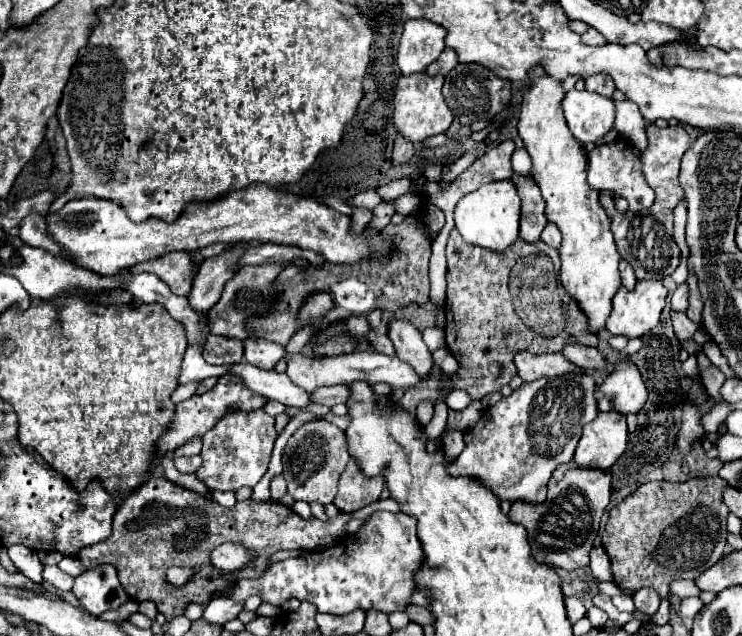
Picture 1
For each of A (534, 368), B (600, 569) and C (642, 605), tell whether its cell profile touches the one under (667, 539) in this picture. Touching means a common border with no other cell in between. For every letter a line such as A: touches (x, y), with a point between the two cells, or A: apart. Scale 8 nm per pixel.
A: apart
B: touches (609, 561)
C: touches (649, 587)

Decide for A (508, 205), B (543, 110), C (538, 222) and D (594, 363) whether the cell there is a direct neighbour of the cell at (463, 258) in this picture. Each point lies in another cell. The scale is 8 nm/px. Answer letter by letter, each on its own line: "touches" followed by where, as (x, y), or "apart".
A: touches (481, 245)
B: touches (559, 258)
C: touches (528, 241)
D: touches (578, 344)

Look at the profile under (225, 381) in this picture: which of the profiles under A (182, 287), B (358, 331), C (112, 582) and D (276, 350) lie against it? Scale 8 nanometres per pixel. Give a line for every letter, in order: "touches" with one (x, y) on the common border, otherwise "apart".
A: apart
B: apart
C: apart
D: apart

